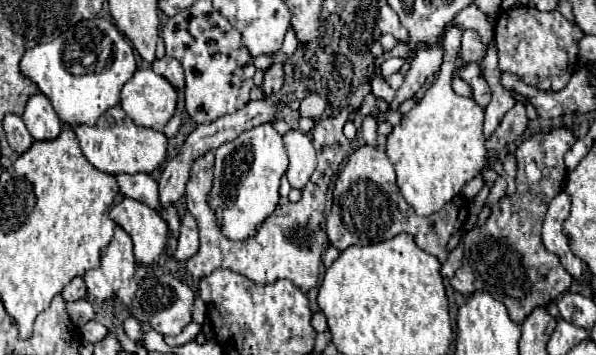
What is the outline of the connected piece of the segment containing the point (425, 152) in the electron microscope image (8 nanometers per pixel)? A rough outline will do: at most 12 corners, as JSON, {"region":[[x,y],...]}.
{"region":[[439,79],[387,137],[397,185],[433,215],[485,167],[483,109]]}

